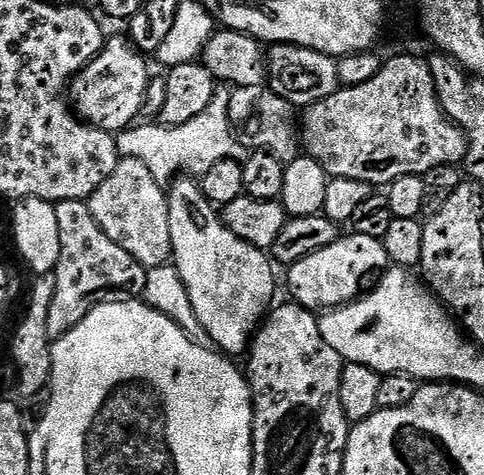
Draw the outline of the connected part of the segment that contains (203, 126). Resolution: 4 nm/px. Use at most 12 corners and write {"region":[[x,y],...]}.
{"region":[[226,103],[172,128],[140,123],[118,133],[120,157],[145,162],[170,185],[242,162]]}

